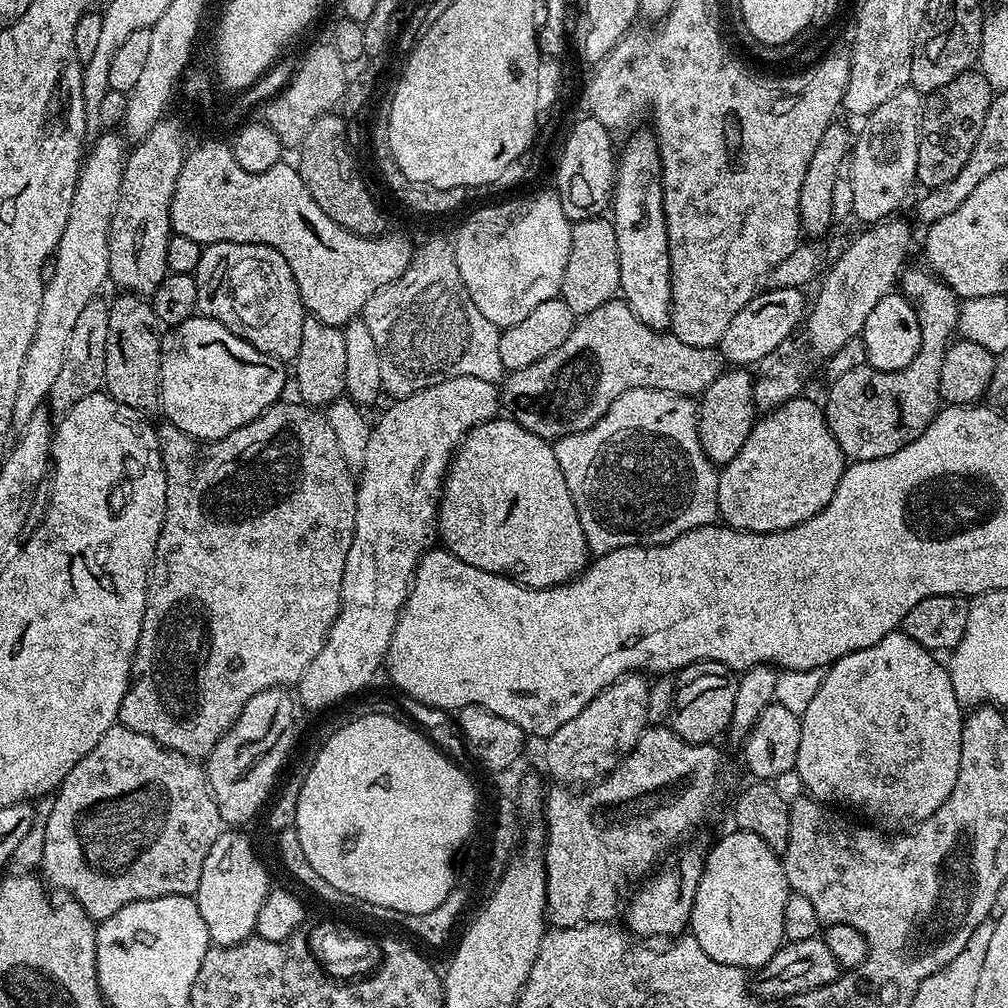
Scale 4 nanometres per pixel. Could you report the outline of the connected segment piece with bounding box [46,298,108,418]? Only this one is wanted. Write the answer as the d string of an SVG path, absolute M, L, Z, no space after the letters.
M97 298L90 301L86 310L78 314L78 322L74 322L74 331L70 334L70 342L66 342L66 358L62 358L62 370L50 390L46 401L52 407L53 417L65 416L75 404L82 402L90 394L104 388L106 374L106 342L108 341L108 304Z

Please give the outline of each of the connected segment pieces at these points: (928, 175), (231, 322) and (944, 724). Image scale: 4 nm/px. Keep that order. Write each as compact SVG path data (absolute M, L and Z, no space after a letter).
M969 70L923 101L916 179L921 185L925 184L925 189L931 190L950 182L958 170L962 170L966 158L970 158L974 150L974 142L978 142L993 95L993 85L987 78L979 71Z
M238 242L210 244L201 251L194 275L199 315L218 321L267 356L295 361L302 346L306 309L294 274L277 248Z
M902 630L886 634L874 646L866 646L862 650L854 650L842 658L835 660L825 671L822 678L822 686L818 686L818 694L810 698L810 706L806 706L804 715L800 717L800 733L802 742L798 742L798 758L794 769L794 776L800 779L800 784L805 793L814 800L819 800L829 806L845 804L856 812L861 812L865 821L871 822L875 827L888 834L900 834L905 830L911 830L921 824L946 798L950 798L950 790L954 790L954 782L958 782L958 766L962 754L962 730L966 719L962 706L954 694L954 686L950 682L950 674L943 663L940 664L933 653L928 652L914 638L910 638Z

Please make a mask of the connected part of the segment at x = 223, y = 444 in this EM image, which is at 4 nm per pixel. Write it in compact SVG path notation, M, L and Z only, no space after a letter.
M284 403L273 404L261 416L255 416L249 424L220 440L196 440L167 422L161 423L158 428L160 456L164 459L164 473L168 479L168 497L164 503L164 525L152 559L152 571L148 573L148 605L132 659L132 679L128 681L128 689L122 698L118 720L131 732L154 738L163 748L188 756L191 760L199 761L212 753L222 734L230 730L238 714L242 714L242 706L246 706L254 694L267 688L299 685L304 671L310 662L314 662L318 650L322 650L340 612L346 554L350 554L350 542L354 542L358 480L339 452L333 425L324 421L319 411L303 403Z

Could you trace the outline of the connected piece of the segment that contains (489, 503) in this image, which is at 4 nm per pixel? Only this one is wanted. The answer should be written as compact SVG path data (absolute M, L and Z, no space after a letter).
M497 418L488 420L485 424L479 424L477 428L472 429L463 441L462 447L455 453L454 460L455 463L449 467L448 475L444 478L438 513L438 536L441 541L444 539L443 547L447 551L453 552L459 560L470 566L478 566L478 570L498 572L502 576L517 580L527 588L553 588L559 584L567 584L569 580L577 579L580 573L588 567L590 549L586 542L586 534L582 530L582 522L578 518L578 510L574 506L574 498L570 494L570 486L566 486L562 466L558 466L555 447L549 441L530 430L526 430L511 418L505 418L505 420Z

